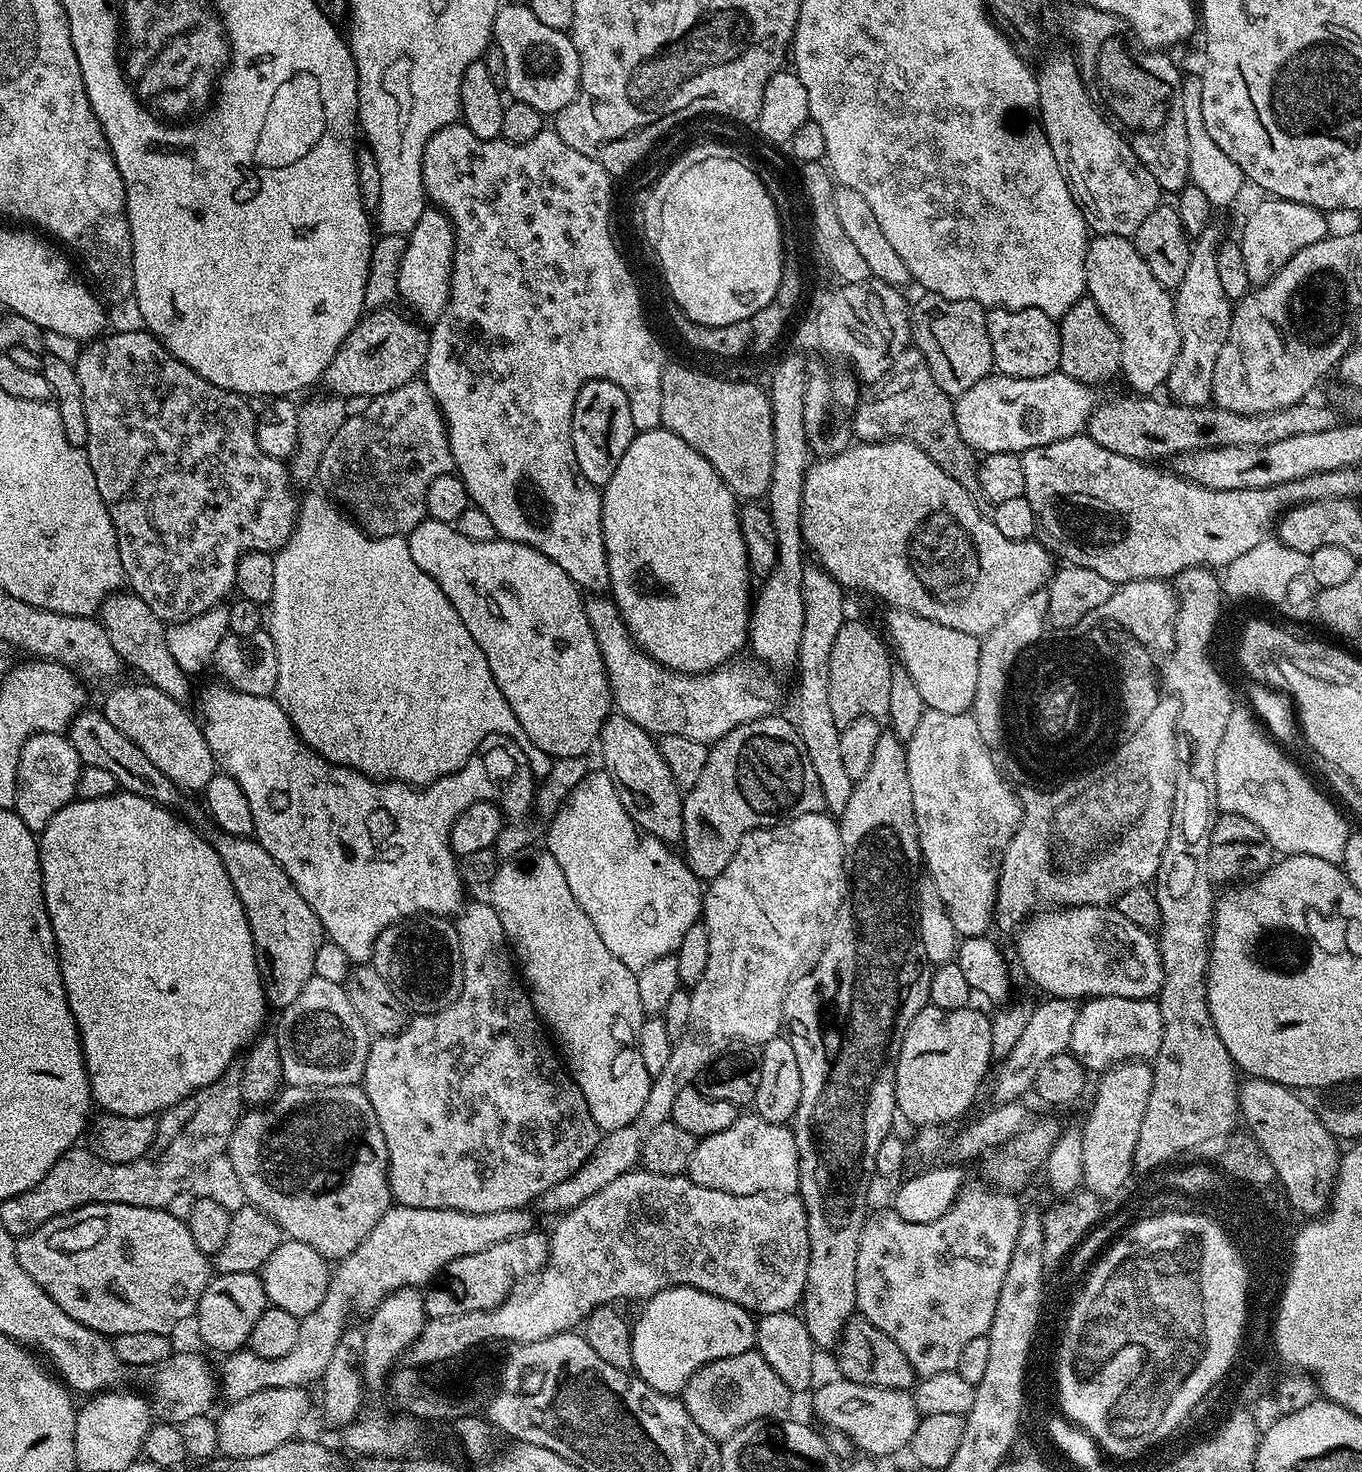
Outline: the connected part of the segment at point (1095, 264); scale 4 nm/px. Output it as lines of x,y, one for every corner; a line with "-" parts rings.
1093,235
1086,250
1086,286
1087,295
1096,303
1098,310
1114,326
1120,339
1120,371
1122,380
1129,384
1136,394
1152,394
1156,387
1163,385
1174,366
1174,358
1178,358
1180,335
1174,318
1174,296
1169,289
1163,288
1150,274
1150,266
1138,254
1135,243
1126,236

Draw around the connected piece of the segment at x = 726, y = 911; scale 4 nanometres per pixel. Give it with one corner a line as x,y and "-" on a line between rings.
824,812
802,814
772,828
756,828
744,835
726,870
722,870
718,878
711,880
704,894
702,922
710,934
710,958
706,974
702,974
702,978
690,989
690,1022
686,1026
686,1034
682,1034
682,1038
673,1043
670,1059
662,1069
662,1074
652,1077
650,1098
646,1098
642,1114
638,1114
638,1118
634,1118
634,1122
630,1122
630,1126
622,1130
603,1133
590,1158
582,1162
580,1169
570,1174
570,1178
558,1182
558,1186
550,1186
550,1190
540,1196
538,1207
542,1211
556,1212
555,1214
569,1212
586,1202
586,1198
590,1198
592,1194
598,1194
602,1186
610,1186
614,1178
633,1171
640,1164
646,1138
650,1138
650,1134
654,1134
654,1129
658,1126
672,1119
674,1098
678,1098
680,1091
693,1087
696,1075
704,1069
710,1056
708,1040
762,1046
781,1035
786,990
801,969
823,948
845,895
844,843
840,837
839,823
831,815

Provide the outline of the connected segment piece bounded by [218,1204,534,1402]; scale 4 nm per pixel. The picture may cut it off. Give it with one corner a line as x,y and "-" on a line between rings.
396,1204
386,1210
382,1218
378,1218
378,1226
366,1234
360,1245
335,1265
331,1273
326,1298
310,1314
300,1320
298,1326
298,1342
290,1349
290,1354
282,1358
258,1358
250,1350
227,1353
224,1360
218,1364
218,1388
225,1401
231,1402
246,1398
248,1394
258,1394
260,1390
278,1388
280,1386
294,1386
308,1388
319,1381
330,1362
330,1354
334,1354
334,1346
338,1346
340,1336
349,1327
356,1308
363,1314
371,1314
379,1304
400,1288
419,1289
433,1283
448,1267
450,1262
462,1258
466,1254
478,1254
478,1250
490,1250
490,1246
498,1246
498,1242
506,1242
518,1234
533,1231
531,1211
515,1208
514,1210
494,1210
494,1214
470,1214
462,1210
442,1210
441,1208
415,1208

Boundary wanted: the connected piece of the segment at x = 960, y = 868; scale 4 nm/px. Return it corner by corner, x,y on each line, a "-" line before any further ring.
925,710
918,730
906,742
910,770
910,794
914,794
914,818
920,831
920,854
927,875
938,886
938,895
946,902
946,914
954,922
957,937
983,936
991,929
996,915
996,887
1004,852
1014,838
1024,811
1017,789
1011,788
1005,773
996,765
993,749
982,742
978,722
968,712
942,714

